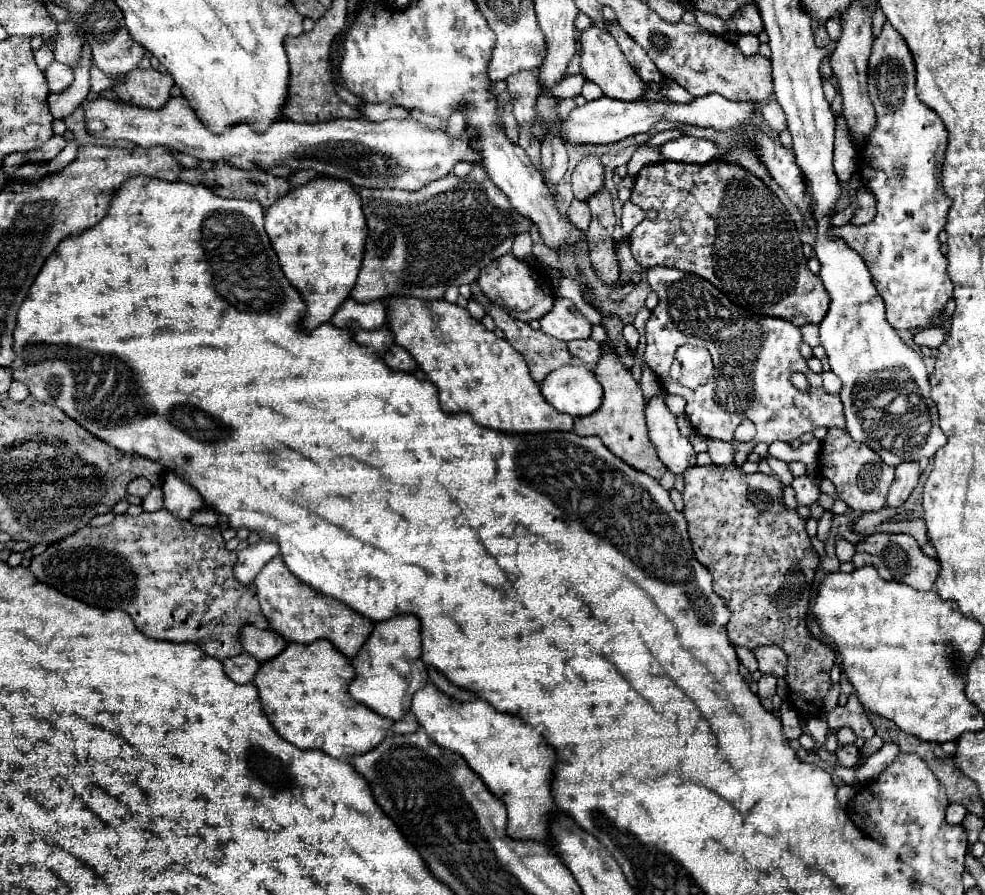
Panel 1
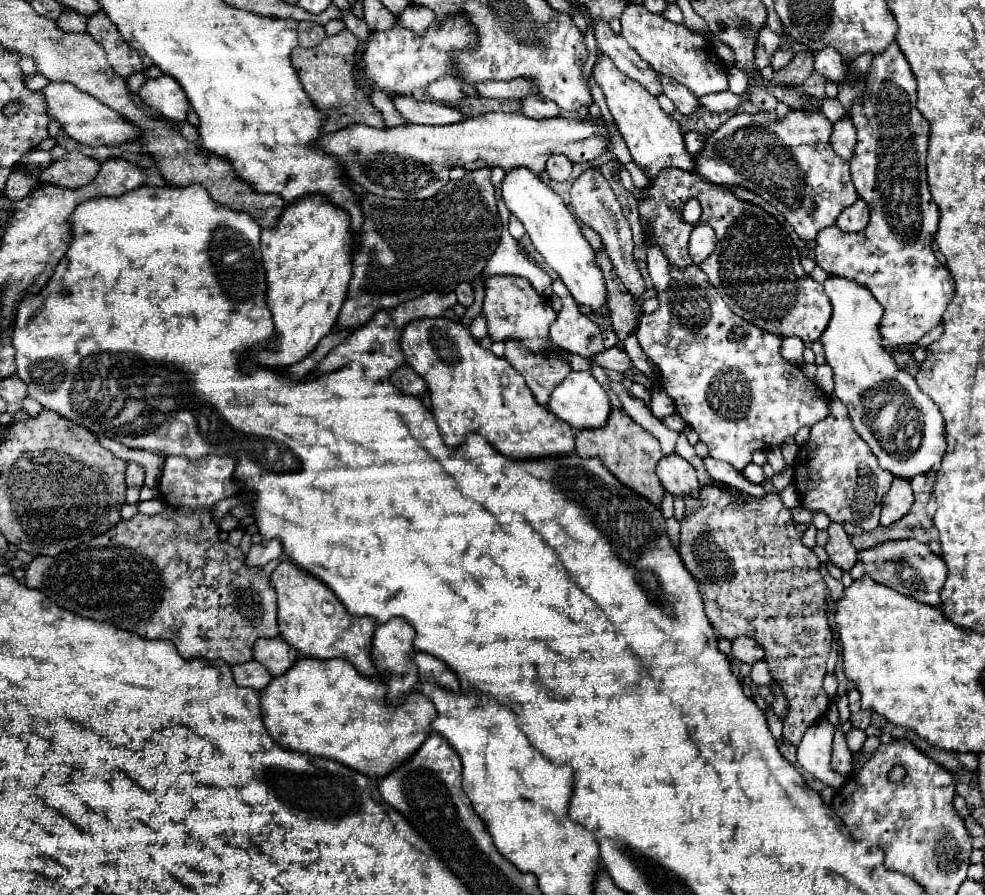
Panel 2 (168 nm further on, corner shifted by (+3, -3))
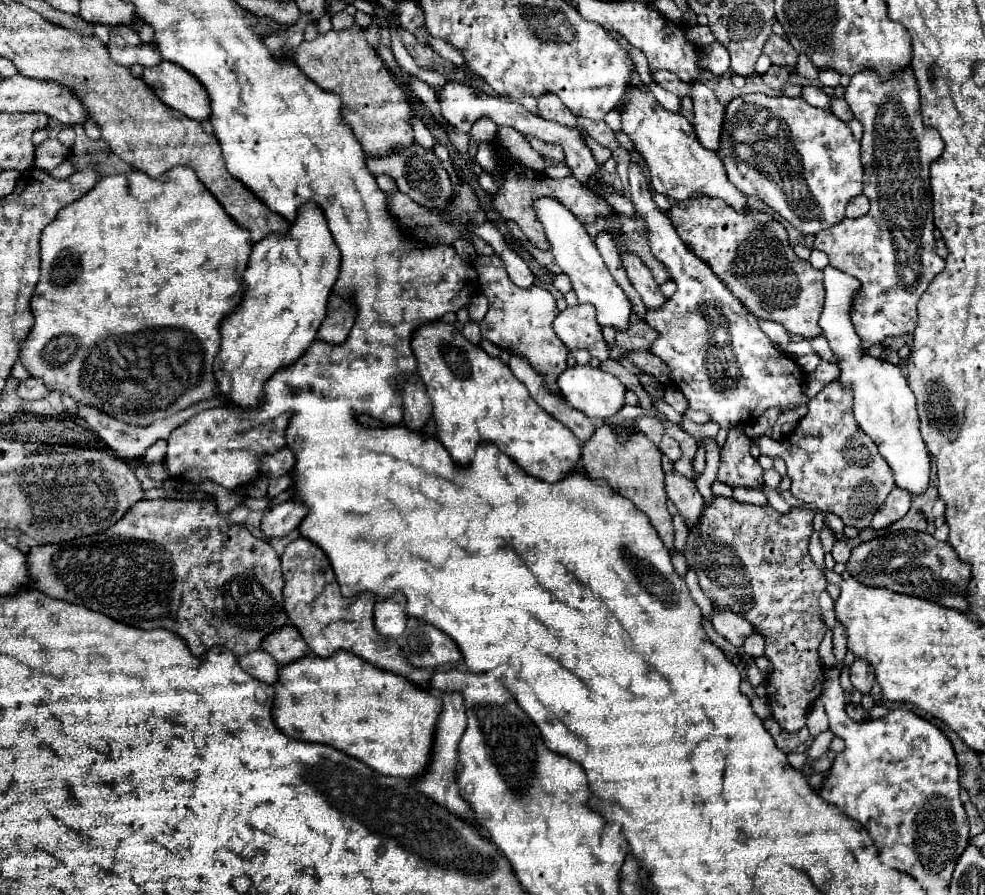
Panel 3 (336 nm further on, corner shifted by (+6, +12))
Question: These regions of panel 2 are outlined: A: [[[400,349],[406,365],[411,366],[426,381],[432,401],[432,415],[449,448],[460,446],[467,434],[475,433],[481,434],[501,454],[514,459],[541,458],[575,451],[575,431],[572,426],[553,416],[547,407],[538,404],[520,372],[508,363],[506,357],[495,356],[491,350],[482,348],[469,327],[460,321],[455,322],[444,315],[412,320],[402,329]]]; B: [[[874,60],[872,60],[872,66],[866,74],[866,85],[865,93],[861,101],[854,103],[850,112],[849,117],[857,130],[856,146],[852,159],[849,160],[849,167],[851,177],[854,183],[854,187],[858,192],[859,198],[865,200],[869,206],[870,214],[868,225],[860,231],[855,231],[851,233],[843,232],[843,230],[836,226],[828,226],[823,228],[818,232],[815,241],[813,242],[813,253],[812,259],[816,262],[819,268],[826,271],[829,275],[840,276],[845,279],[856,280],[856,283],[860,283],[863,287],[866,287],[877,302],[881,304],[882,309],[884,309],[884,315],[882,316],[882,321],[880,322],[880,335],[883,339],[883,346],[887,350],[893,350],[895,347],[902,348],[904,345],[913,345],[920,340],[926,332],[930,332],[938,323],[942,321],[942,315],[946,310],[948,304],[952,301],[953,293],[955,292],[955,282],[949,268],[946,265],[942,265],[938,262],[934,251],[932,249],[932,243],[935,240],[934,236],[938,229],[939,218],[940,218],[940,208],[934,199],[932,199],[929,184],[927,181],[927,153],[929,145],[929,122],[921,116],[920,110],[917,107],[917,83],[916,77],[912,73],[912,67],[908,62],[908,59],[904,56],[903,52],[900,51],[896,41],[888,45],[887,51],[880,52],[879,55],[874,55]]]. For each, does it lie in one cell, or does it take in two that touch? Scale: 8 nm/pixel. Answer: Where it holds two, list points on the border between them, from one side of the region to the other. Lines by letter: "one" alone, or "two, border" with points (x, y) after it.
A: one
B: one

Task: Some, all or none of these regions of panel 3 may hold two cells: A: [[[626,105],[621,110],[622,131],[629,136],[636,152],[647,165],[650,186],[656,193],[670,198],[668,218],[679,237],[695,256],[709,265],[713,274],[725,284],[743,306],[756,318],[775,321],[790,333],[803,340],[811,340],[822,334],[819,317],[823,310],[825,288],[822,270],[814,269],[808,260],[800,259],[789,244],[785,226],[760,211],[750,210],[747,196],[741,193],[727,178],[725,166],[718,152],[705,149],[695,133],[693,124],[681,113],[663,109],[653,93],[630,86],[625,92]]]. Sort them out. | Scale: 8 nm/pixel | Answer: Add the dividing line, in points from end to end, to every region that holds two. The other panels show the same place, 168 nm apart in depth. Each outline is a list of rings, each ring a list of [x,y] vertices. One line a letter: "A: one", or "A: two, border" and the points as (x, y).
A: two, border (670, 200), (685, 201), (700, 195), (709, 196), (721, 198), (739, 212), (749, 210)

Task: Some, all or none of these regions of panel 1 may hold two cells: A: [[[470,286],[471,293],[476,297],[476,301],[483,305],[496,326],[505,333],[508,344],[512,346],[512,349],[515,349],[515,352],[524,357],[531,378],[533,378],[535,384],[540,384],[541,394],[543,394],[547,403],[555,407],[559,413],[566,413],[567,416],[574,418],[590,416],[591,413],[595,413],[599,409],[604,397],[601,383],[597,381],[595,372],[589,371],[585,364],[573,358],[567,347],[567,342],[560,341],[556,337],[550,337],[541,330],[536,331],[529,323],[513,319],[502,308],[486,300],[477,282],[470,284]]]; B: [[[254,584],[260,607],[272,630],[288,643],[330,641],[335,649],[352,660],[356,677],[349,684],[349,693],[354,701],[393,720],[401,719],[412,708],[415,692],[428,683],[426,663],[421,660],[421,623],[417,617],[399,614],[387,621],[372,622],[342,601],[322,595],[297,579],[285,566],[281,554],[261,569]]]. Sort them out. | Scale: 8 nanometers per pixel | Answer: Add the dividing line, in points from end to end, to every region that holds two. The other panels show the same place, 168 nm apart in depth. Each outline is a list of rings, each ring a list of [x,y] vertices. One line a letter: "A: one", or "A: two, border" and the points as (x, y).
A: two, border (575, 360), (556, 368), (541, 384)
B: two, border (375, 622), (370, 635), (352, 660)

